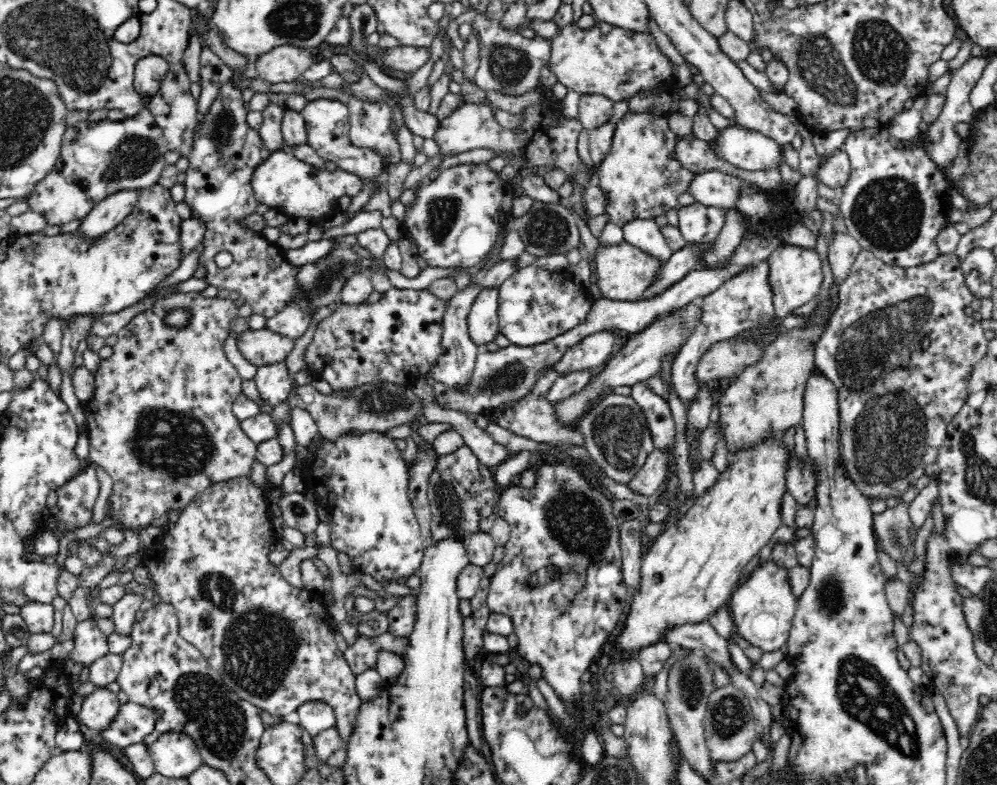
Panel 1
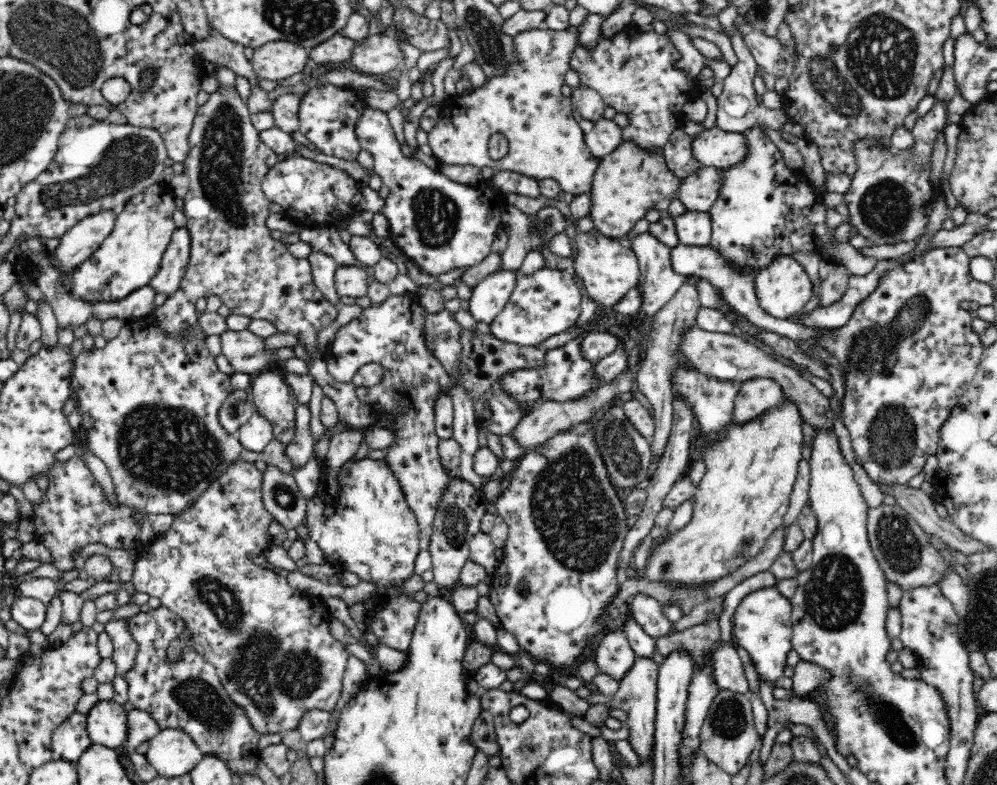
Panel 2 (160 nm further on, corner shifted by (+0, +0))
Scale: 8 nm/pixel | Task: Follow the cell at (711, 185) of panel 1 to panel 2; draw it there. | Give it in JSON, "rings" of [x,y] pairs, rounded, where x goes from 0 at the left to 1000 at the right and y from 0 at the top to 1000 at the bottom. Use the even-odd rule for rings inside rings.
{"rings":[[[703,211],[683,231],[679,251],[688,270],[710,271],[721,252],[722,237],[722,215]]]}

